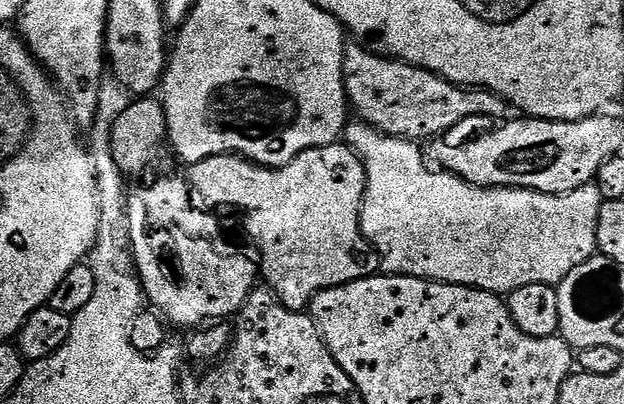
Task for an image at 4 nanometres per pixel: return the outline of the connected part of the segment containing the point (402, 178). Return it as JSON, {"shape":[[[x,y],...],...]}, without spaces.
{"shape":[[[364,122],[356,123],[346,123],[343,140],[356,152],[357,157],[365,162],[365,197],[361,203],[361,233],[369,239],[373,249],[380,256],[381,268],[388,275],[414,276],[424,280],[437,280],[440,284],[462,284],[468,288],[482,288],[485,292],[494,294],[508,294],[523,286],[535,286],[536,284],[556,286],[563,278],[567,278],[567,274],[571,274],[571,270],[575,270],[580,264],[590,260],[598,251],[597,223],[603,201],[596,183],[583,186],[565,196],[532,192],[526,188],[480,188],[463,178],[459,178],[451,171],[440,170],[441,172],[436,172],[435,169],[429,168],[428,162],[421,157],[422,145],[420,143],[404,140],[401,136],[389,136]]]}

